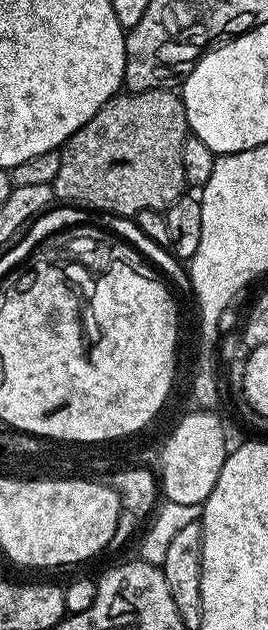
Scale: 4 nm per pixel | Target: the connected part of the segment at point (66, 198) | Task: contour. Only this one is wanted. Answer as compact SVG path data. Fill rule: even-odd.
M151 89L141 93L121 91L111 97L59 150L61 167L51 182L55 200L95 211L103 215L135 218L138 211L159 209L174 204L185 192L182 147L190 136L184 103L179 92L170 89Z

